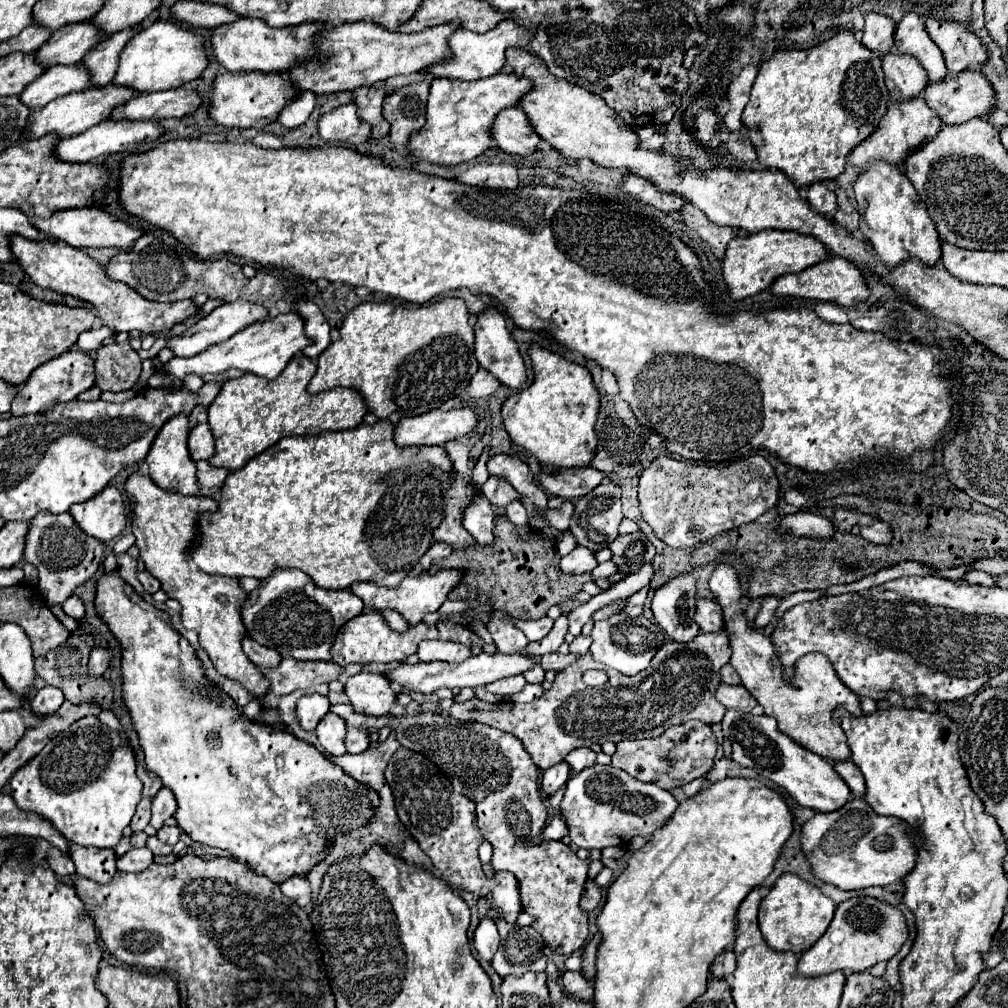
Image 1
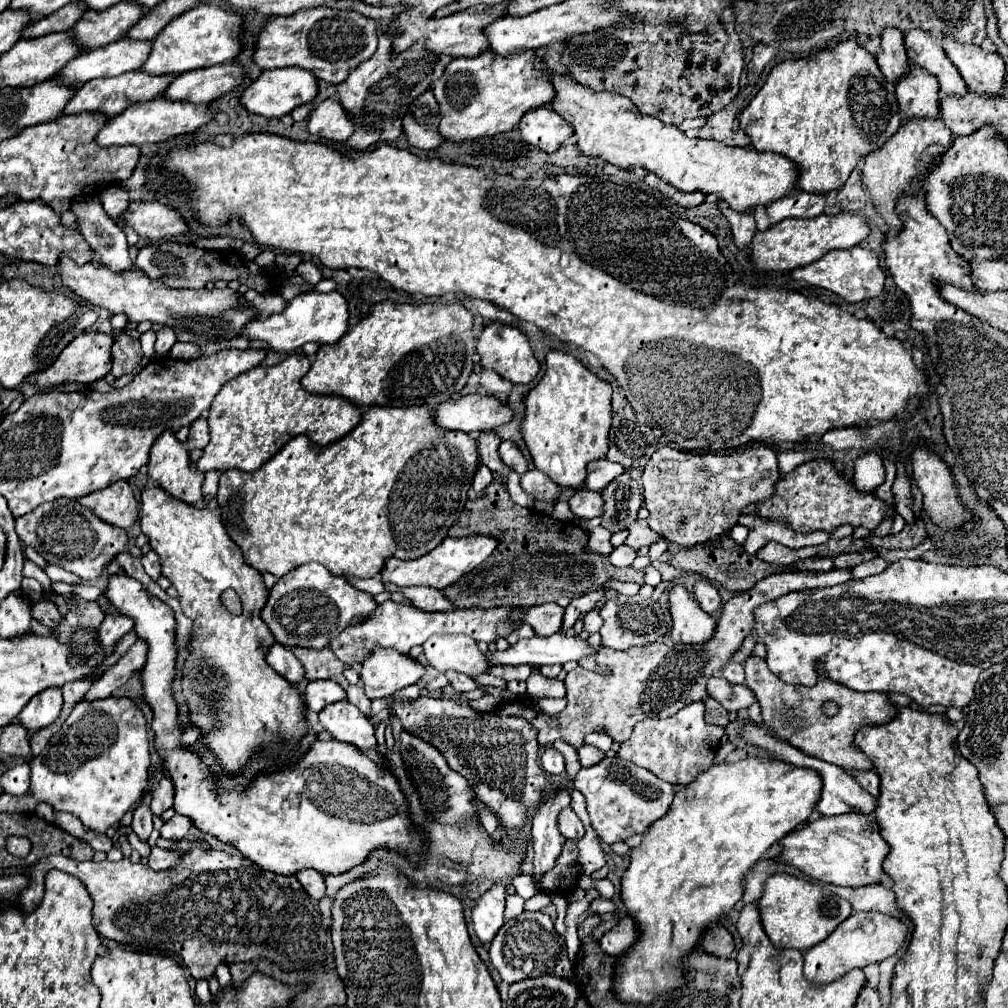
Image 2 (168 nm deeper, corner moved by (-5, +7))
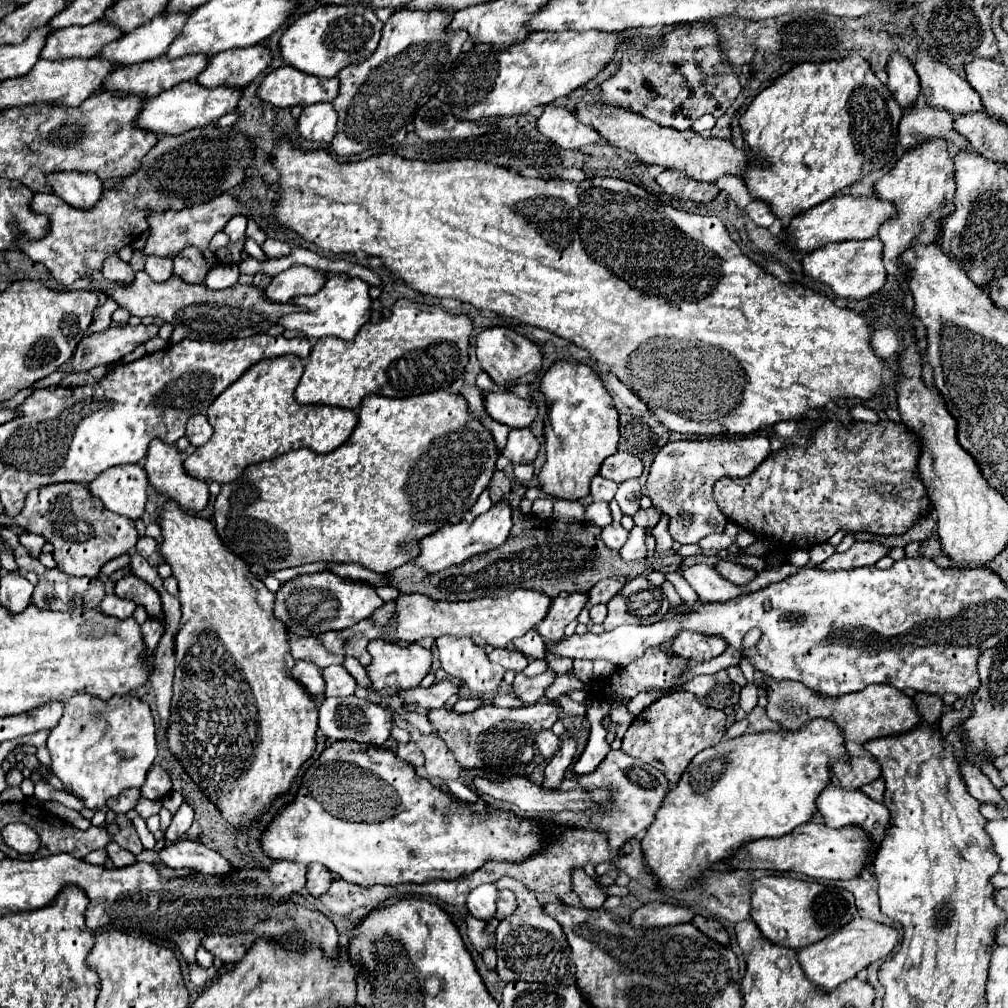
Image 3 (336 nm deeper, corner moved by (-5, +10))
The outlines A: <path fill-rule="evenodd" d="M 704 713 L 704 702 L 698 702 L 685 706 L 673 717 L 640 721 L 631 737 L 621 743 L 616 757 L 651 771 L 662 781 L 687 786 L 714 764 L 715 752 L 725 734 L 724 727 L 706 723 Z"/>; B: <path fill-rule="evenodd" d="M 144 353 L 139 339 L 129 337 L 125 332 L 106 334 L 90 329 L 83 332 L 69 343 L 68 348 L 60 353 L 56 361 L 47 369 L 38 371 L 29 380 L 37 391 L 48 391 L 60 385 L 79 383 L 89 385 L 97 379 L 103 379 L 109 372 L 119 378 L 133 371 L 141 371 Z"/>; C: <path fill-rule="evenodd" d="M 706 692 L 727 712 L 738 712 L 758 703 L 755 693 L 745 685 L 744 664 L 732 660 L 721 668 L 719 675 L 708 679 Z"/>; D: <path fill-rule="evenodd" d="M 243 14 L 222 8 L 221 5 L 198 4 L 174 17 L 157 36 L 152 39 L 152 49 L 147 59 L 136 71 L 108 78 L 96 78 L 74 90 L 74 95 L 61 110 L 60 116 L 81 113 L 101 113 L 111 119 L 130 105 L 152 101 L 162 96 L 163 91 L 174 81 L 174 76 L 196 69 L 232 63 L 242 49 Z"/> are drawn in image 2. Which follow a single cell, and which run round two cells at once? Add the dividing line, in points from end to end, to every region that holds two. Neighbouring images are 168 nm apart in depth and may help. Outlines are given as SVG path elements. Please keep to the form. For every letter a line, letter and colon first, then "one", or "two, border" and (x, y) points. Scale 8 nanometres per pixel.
A: one
B: two, border (114, 333), (110, 347), (110, 371)
C: two, border (718, 675), (723, 676), (730, 682), (744, 684)
D: two, border (139, 69), (153, 75), (173, 76)

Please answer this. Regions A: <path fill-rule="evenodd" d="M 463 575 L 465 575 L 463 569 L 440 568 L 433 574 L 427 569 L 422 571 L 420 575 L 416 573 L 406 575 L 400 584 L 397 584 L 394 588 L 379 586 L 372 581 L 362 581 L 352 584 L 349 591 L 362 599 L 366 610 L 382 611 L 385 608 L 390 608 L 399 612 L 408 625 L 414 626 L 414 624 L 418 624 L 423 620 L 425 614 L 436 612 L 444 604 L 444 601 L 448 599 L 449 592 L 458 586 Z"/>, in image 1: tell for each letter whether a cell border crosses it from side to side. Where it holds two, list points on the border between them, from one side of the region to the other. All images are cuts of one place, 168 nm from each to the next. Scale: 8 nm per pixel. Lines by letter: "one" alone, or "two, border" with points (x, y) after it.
A: one

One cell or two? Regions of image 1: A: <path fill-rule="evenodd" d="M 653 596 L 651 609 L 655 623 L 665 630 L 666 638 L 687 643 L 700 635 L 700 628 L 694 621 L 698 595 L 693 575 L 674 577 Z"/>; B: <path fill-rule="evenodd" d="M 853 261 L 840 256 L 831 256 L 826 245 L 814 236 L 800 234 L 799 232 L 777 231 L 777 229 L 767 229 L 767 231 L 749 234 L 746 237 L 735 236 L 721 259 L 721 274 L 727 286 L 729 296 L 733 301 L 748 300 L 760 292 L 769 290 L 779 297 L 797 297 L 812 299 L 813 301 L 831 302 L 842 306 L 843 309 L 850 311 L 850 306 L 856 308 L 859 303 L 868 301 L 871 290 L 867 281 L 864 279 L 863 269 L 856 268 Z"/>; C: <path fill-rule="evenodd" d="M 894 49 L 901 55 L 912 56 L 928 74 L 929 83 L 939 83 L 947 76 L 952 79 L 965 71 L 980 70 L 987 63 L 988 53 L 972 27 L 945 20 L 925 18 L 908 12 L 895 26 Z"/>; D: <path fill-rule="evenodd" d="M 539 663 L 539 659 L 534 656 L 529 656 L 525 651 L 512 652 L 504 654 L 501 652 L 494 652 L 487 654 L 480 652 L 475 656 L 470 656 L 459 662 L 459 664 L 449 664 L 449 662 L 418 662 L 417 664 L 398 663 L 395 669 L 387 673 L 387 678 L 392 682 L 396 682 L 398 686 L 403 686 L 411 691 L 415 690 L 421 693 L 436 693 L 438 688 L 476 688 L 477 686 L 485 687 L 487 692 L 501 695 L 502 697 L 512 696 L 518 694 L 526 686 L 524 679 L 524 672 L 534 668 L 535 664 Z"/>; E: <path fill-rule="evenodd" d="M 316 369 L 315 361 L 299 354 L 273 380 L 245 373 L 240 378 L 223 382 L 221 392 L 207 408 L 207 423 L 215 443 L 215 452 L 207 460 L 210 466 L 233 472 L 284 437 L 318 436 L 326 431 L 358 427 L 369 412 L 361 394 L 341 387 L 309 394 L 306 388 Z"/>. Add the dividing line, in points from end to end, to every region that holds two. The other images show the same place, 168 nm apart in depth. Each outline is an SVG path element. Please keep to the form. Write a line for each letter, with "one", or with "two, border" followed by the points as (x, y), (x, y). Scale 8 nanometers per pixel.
A: one
B: two, border (831, 256), (797, 272), (788, 272), (780, 275), (771, 284), (769, 289)
C: two, border (926, 18), (924, 20), (924, 30), (940, 51), (947, 75)
D: two, border (522, 675), (518, 673), (502, 679), (496, 679), (491, 681), (486, 687)
E: one

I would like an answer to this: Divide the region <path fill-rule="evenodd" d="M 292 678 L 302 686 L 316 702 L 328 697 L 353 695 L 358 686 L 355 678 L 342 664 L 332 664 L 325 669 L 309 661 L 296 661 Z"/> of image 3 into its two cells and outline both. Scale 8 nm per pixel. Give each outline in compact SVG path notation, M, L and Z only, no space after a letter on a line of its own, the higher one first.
M296 661L292 668L292 678L302 686L309 696L316 702L324 699L325 682L322 677L322 669L309 661Z
M332 664L322 669L322 677L325 682L324 698L351 696L358 686L342 664Z

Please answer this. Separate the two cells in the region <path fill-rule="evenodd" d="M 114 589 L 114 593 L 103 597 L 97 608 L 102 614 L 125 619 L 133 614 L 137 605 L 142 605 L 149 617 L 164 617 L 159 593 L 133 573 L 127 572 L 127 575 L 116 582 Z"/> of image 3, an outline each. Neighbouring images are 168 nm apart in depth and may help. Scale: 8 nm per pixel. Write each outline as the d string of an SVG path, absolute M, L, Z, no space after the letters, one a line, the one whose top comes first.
M127 572L127 575L116 582L114 589L114 593L120 598L131 599L137 605L144 606L149 617L164 617L159 593L133 573Z
M107 594L101 600L97 609L108 617L117 617L120 619L129 618L137 608L137 603L131 599L120 598L117 594Z

